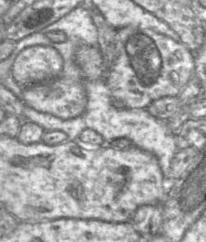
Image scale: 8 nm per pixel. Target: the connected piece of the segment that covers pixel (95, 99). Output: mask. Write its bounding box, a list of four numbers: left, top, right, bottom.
[22,78,178,178]

